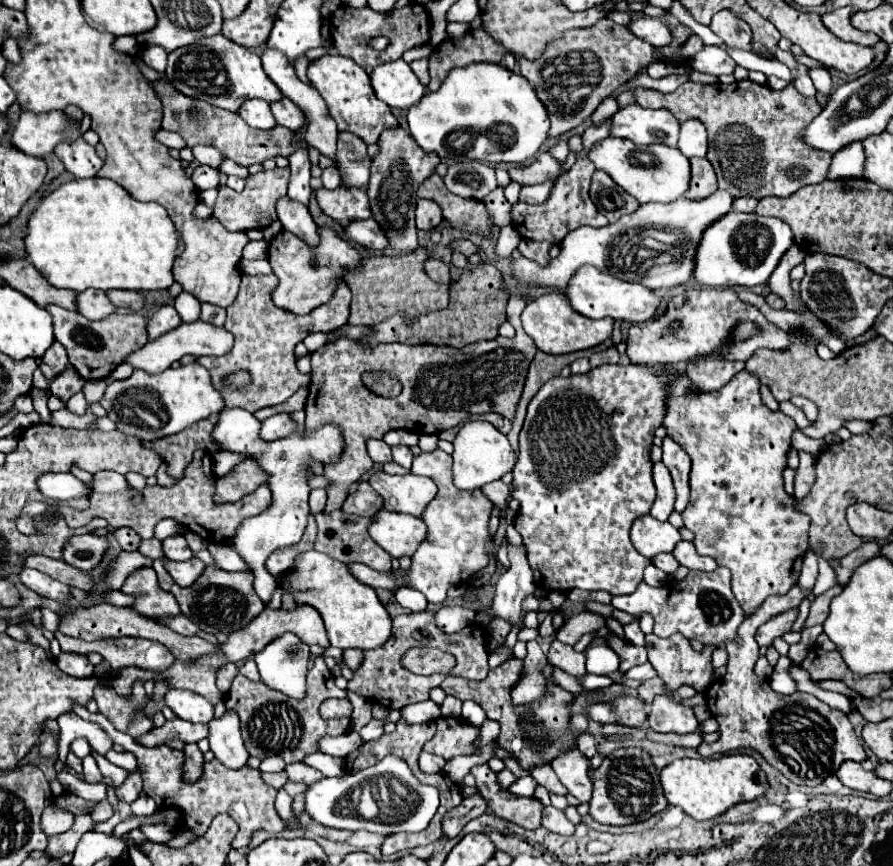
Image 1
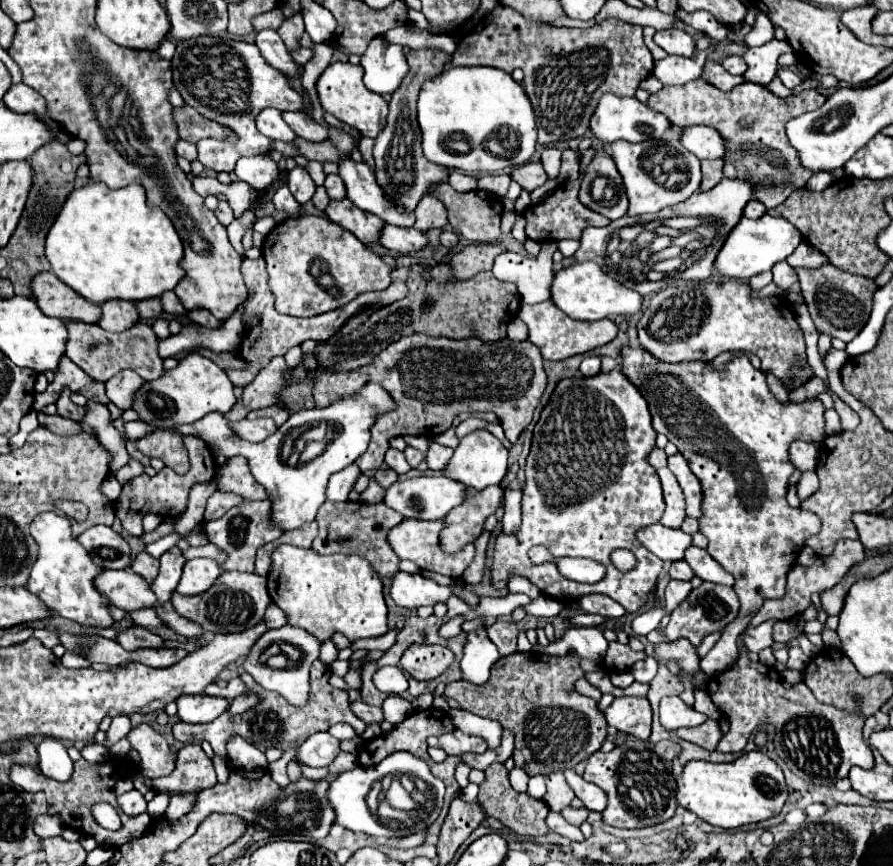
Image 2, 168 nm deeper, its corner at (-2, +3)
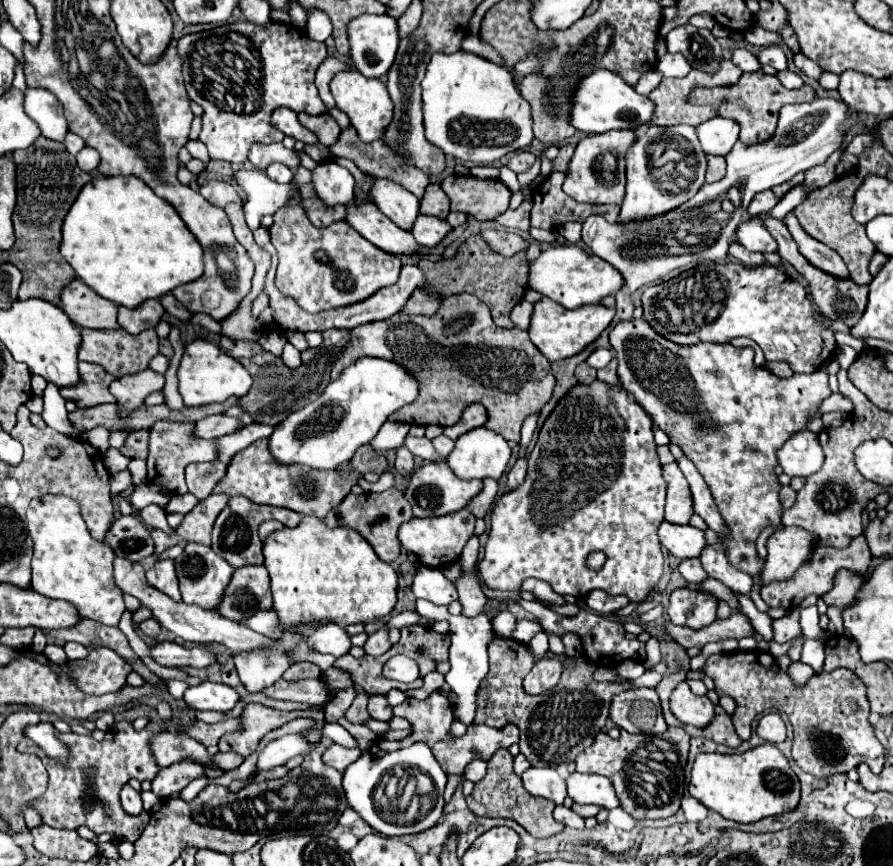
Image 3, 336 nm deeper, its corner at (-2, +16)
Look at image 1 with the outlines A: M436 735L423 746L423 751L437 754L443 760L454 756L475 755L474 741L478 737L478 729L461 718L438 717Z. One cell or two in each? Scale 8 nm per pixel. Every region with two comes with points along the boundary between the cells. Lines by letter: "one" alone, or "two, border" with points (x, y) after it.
A: one

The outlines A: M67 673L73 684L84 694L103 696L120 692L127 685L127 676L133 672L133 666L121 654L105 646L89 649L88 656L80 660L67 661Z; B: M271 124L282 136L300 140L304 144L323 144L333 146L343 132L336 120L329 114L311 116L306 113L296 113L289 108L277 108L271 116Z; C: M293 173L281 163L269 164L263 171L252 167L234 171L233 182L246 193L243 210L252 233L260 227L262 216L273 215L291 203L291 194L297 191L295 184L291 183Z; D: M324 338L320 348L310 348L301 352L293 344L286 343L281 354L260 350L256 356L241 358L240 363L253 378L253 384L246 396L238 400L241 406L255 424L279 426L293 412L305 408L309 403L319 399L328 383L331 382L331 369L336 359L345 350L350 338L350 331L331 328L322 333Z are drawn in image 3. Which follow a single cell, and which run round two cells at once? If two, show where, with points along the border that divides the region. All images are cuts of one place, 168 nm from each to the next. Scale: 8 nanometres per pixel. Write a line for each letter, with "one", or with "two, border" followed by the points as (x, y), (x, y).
A: one
B: two, border (299, 114), (297, 116), (298, 120), (319, 141)
C: two, border (262, 171), (277, 183), (290, 183)
D: two, border (301, 352), (301, 363), (295, 369), (288, 367), (280, 359), (279, 355)

